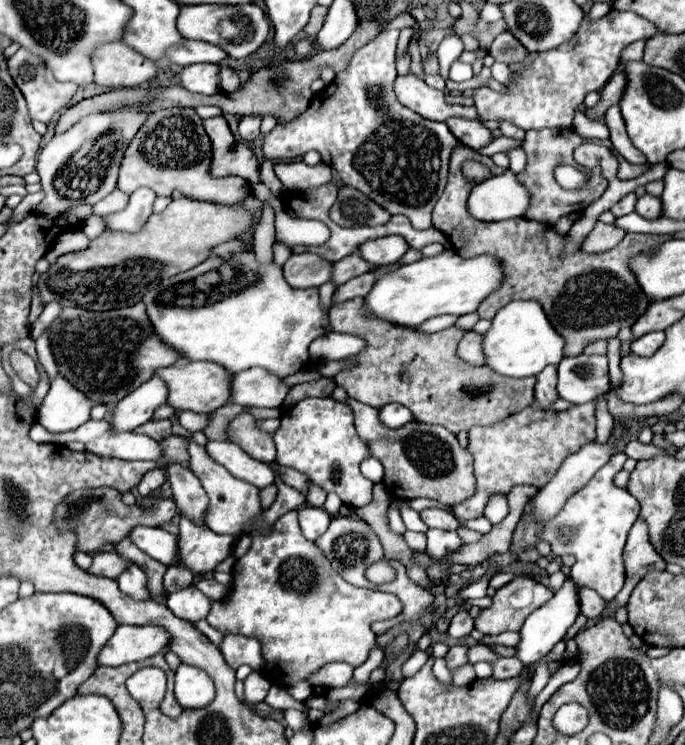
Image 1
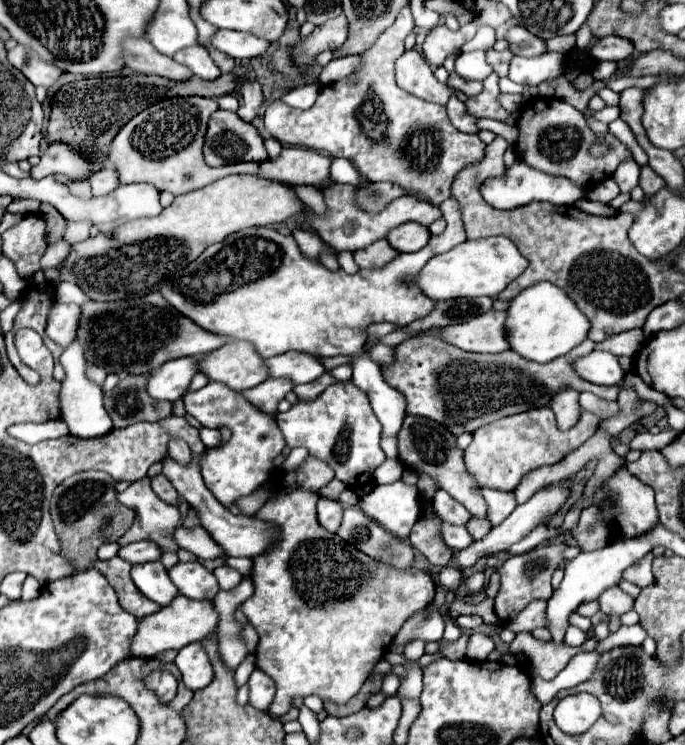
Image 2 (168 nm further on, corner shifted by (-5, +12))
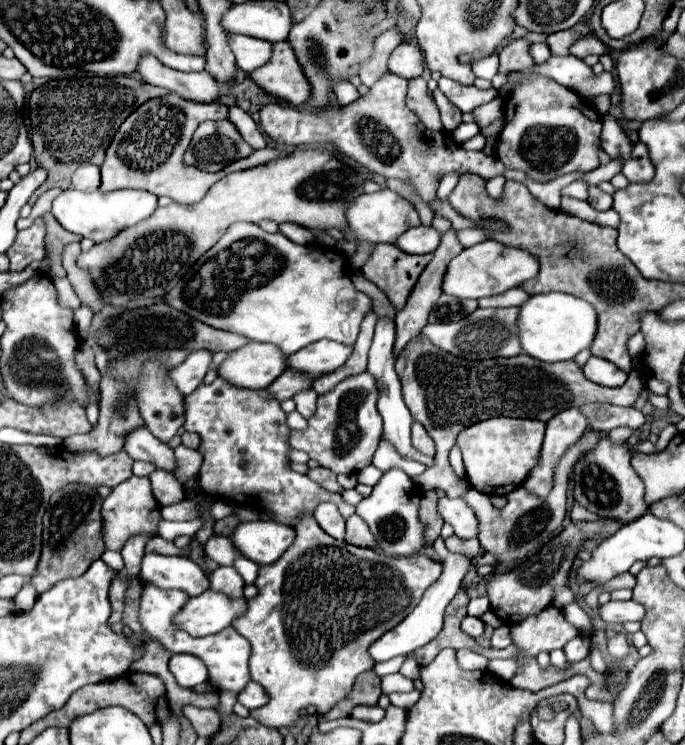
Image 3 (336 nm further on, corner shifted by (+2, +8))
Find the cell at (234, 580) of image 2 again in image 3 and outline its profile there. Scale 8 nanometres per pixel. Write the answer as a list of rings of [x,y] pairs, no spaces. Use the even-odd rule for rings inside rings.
[[[219,566],[217,570],[211,572],[209,582],[211,582],[211,590],[223,592],[231,600],[243,596],[245,582],[243,582],[243,578],[239,576],[239,572],[233,566]]]

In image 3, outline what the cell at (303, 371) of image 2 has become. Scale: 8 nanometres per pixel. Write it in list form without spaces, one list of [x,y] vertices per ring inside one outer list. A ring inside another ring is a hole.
[[[319,340],[287,356],[287,368],[297,370],[309,378],[317,378],[343,366],[345,360],[351,356],[351,352],[353,352],[351,346],[331,340]]]

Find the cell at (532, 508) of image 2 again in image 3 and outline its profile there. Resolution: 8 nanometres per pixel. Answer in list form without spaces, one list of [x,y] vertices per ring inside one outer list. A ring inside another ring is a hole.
[[[437,538],[435,544],[433,544],[433,548],[435,548],[435,552],[437,552],[437,556],[439,556],[439,560],[441,560],[441,564],[443,564],[443,572],[441,572],[439,580],[427,588],[427,592],[423,594],[421,602],[415,606],[415,610],[413,610],[411,614],[407,614],[407,618],[405,618],[399,626],[395,626],[395,628],[391,628],[389,632],[385,632],[385,634],[379,638],[379,642],[375,642],[375,644],[369,648],[369,654],[371,654],[371,658],[375,658],[375,662],[384,662],[398,655],[407,656],[415,652],[417,648],[425,646],[431,638],[435,638],[435,636],[441,632],[441,628],[443,628],[443,612],[445,612],[447,604],[451,602],[451,598],[461,590],[463,578],[465,578],[465,574],[469,572],[471,564],[473,564],[473,558],[469,558],[469,556],[465,556],[465,554],[449,552],[449,550],[445,548],[443,538]]]

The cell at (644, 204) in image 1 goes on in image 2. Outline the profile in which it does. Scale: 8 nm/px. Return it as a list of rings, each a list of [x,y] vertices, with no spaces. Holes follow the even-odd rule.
[[[642,166],[640,168],[640,182],[638,184],[644,190],[644,194],[648,194],[648,196],[652,196],[654,192],[658,192],[660,188],[666,186],[662,176],[658,176],[650,166]]]

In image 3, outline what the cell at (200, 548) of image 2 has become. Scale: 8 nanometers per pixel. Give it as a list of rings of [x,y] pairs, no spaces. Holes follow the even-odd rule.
[[[211,536],[207,544],[203,544],[203,552],[207,558],[217,562],[219,566],[231,566],[237,558],[237,550],[233,548],[227,536]]]

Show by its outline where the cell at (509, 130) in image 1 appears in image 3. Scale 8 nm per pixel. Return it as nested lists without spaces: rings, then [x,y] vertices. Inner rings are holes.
[[[409,42],[399,44],[389,56],[389,72],[395,76],[403,76],[405,80],[419,78],[423,74],[421,50]]]

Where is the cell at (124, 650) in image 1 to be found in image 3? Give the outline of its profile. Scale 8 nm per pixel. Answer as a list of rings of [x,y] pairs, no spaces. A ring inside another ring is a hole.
[[[207,590],[201,596],[189,598],[187,604],[175,614],[175,626],[191,636],[217,634],[245,612],[245,598],[229,600],[225,594]]]

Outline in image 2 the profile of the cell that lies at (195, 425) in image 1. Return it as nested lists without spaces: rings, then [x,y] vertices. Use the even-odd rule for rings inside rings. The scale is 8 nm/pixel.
[[[208,382],[204,388],[184,394],[184,406],[202,426],[232,430],[232,438],[224,446],[210,448],[200,458],[204,482],[224,506],[230,506],[240,496],[252,494],[262,484],[272,483],[272,480],[278,483],[278,469],[272,460],[284,450],[286,442],[276,424],[276,414],[258,410],[240,392],[234,392],[220,382]]]

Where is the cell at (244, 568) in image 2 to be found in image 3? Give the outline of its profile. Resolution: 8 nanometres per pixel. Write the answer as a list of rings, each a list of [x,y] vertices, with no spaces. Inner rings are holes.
[[[239,556],[237,560],[235,560],[235,564],[233,564],[233,568],[243,576],[243,580],[245,580],[245,584],[253,584],[255,582],[255,578],[257,578],[257,570],[259,570],[259,566],[255,564],[255,562],[251,562],[249,558],[245,558],[245,556]]]

